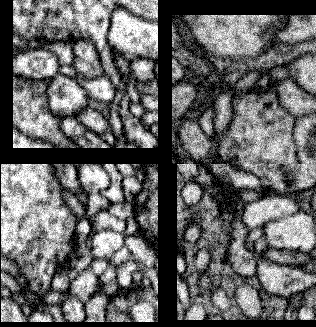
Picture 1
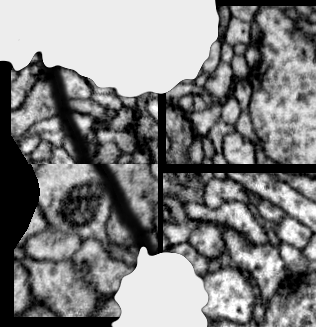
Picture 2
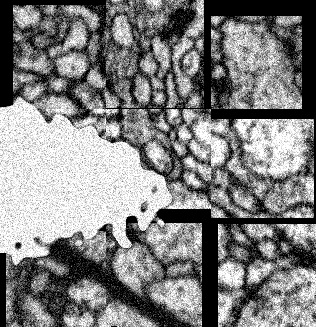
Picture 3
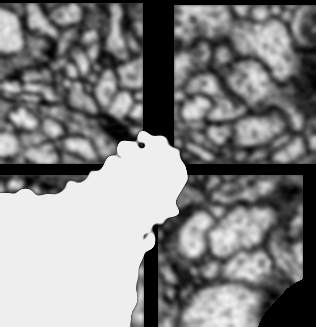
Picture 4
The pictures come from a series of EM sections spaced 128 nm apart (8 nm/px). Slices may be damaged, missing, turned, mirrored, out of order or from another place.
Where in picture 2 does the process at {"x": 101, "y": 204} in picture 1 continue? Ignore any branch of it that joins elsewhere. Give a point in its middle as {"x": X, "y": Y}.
{"x": 230, "y": 110}

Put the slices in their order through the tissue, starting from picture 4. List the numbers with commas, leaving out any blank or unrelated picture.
4, 1, 2, 3

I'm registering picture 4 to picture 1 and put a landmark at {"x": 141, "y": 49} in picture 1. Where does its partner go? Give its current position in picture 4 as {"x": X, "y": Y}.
{"x": 243, "y": 207}

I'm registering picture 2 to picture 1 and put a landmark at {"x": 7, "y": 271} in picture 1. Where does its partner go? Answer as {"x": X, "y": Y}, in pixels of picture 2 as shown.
{"x": 312, "y": 50}

